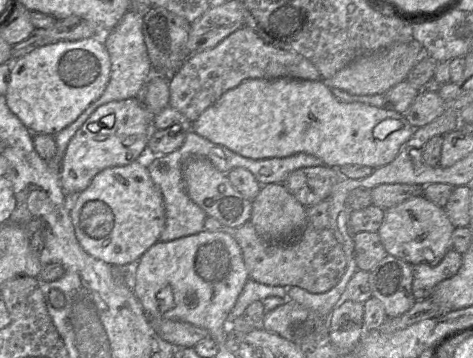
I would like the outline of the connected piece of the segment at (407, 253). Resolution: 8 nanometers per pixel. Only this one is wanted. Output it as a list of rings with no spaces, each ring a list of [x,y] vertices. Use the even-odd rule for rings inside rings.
[[[423,195],[412,197],[384,210],[384,218],[377,233],[389,255],[413,265],[436,266],[453,249],[452,233],[455,227],[443,207],[426,199]]]

